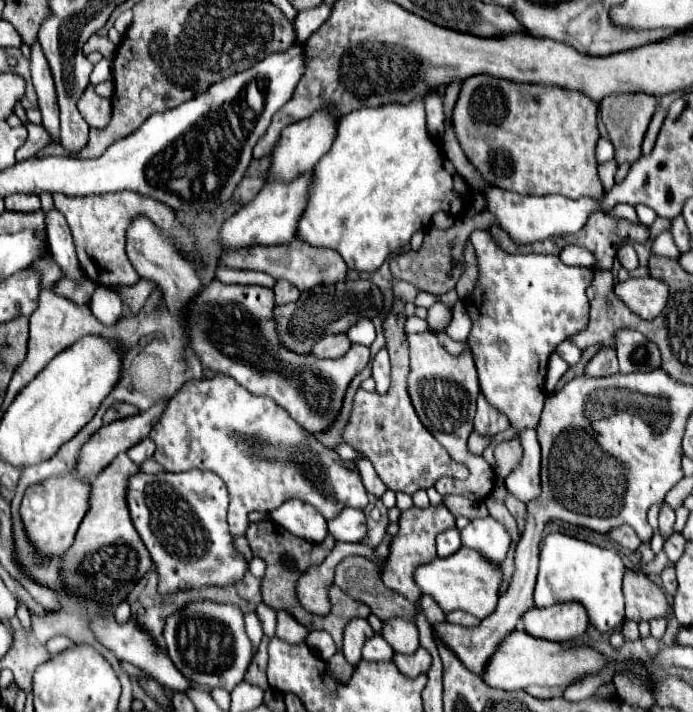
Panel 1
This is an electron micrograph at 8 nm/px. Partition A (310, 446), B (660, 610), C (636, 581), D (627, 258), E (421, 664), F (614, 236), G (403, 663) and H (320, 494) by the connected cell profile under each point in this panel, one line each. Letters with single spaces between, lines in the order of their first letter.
A H
B C
D
E G
F

